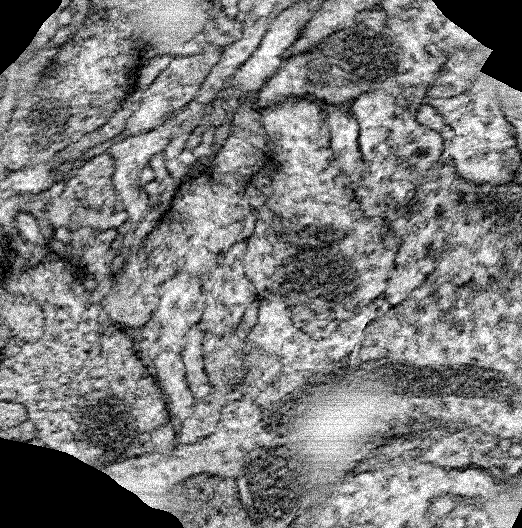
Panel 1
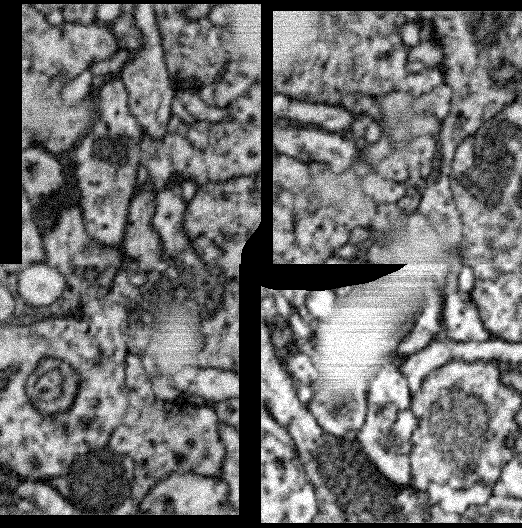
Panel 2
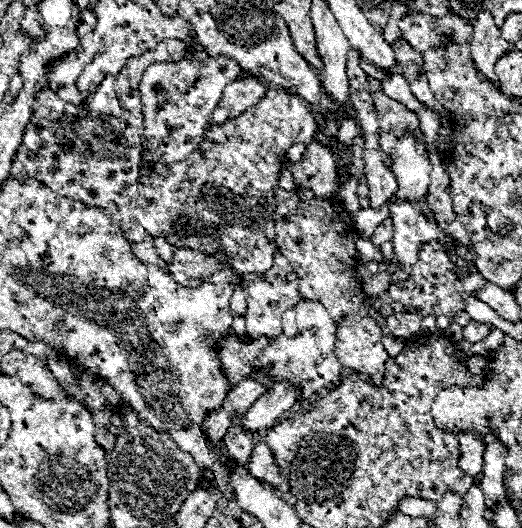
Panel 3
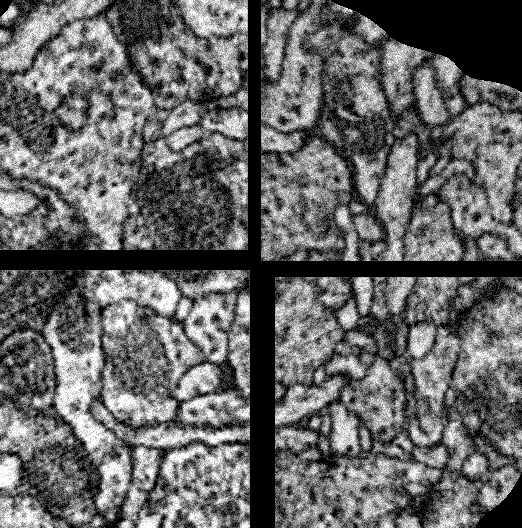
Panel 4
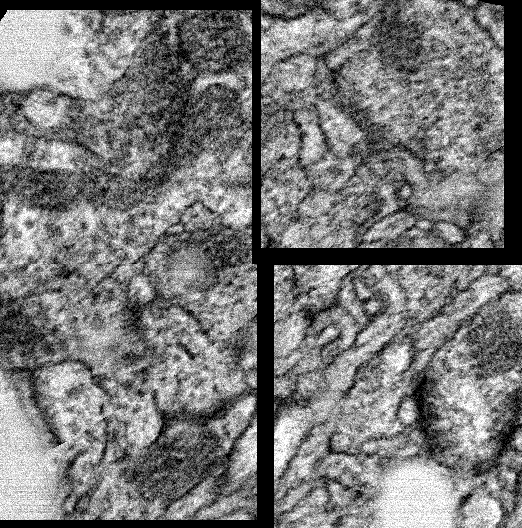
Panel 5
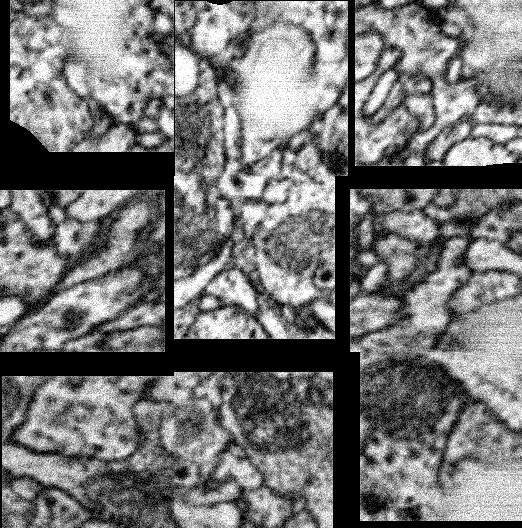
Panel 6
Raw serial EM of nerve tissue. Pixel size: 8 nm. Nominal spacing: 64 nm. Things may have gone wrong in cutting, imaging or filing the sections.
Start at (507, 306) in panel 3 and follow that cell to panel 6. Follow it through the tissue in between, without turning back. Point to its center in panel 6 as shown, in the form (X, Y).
(486, 287)

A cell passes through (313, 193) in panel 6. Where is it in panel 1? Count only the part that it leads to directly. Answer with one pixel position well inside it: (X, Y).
(232, 367)

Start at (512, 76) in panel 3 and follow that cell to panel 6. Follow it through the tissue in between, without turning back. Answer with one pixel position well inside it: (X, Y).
(473, 157)

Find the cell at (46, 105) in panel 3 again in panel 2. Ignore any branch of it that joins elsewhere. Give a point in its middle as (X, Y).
(161, 437)

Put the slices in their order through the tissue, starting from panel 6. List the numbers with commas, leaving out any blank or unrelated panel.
6, 2, 4, 5, 1, 3

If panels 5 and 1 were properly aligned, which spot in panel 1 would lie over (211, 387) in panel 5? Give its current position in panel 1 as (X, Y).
(299, 128)

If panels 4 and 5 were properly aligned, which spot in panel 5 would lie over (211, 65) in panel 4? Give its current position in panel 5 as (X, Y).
(113, 352)

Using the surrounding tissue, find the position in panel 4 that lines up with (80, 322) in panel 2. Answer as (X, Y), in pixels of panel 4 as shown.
(89, 178)

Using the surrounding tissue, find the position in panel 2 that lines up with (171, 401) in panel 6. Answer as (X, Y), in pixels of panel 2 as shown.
(3, 292)

